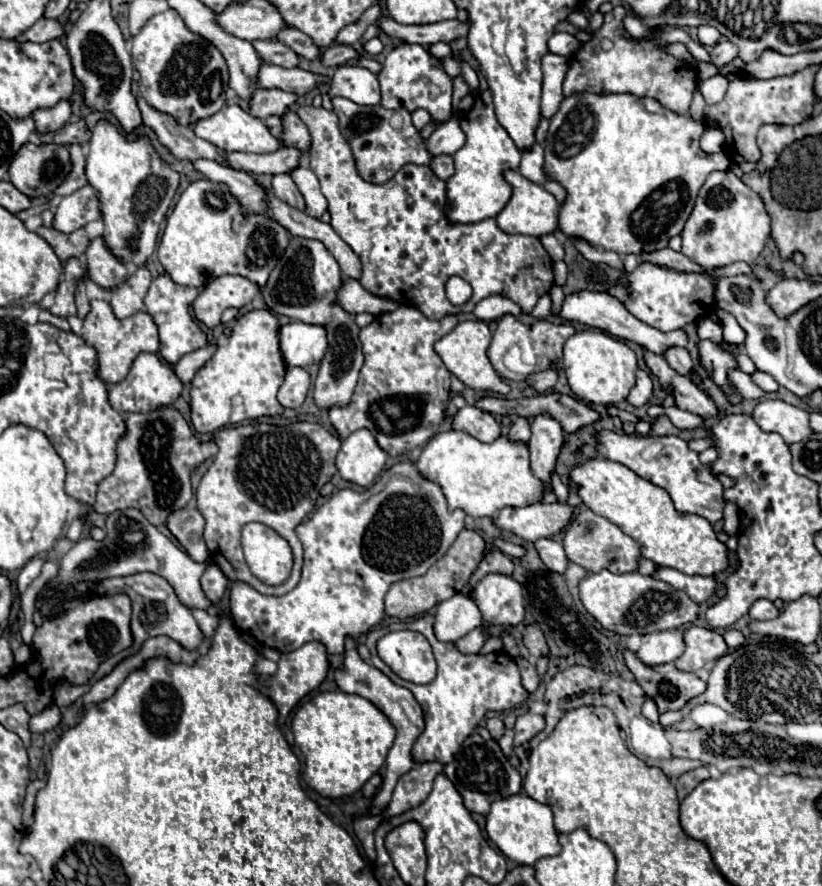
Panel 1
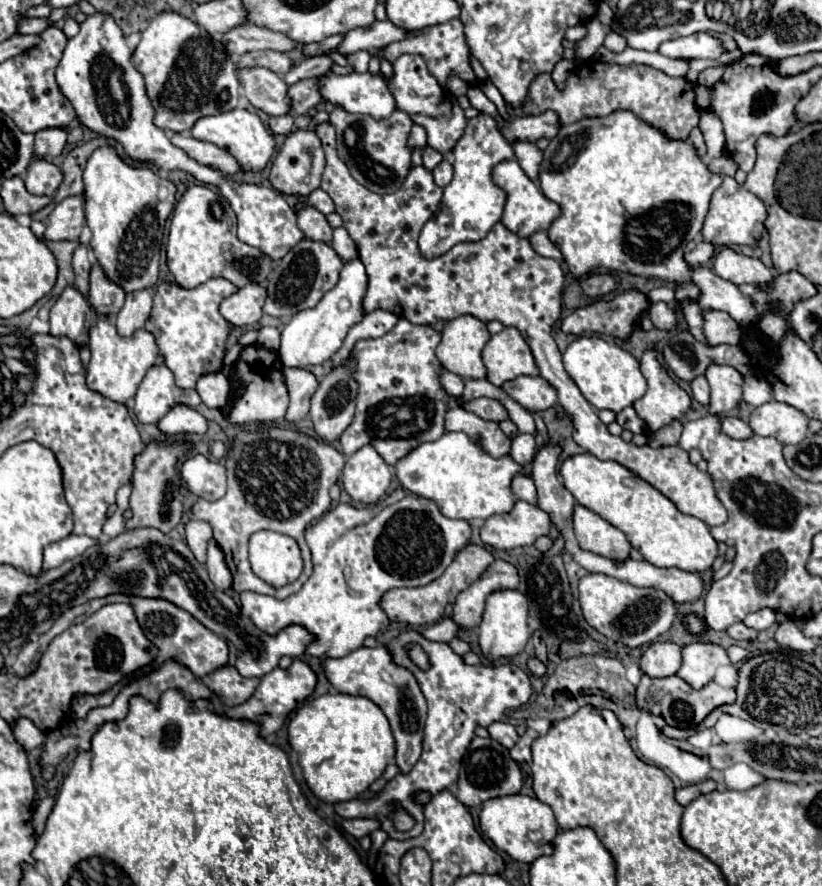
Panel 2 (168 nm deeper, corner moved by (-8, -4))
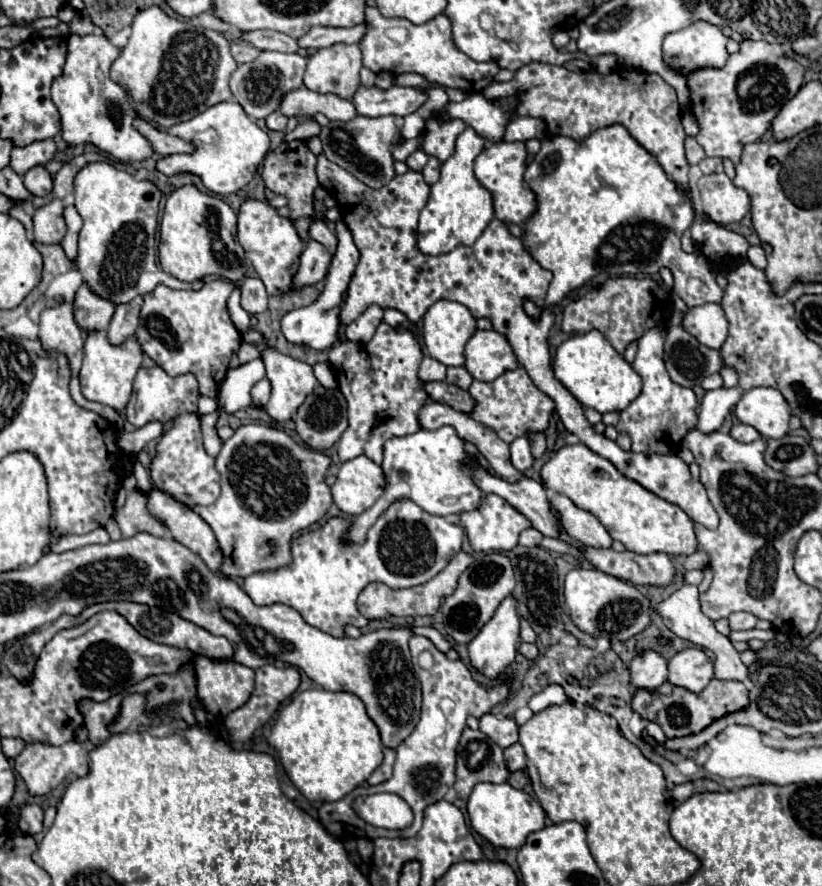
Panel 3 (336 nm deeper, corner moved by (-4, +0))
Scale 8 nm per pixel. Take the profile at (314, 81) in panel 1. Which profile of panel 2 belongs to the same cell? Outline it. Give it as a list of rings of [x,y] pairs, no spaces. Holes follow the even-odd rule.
[[[326,74],[318,80],[318,92],[324,100],[342,106],[348,112],[368,114],[376,120],[390,116],[396,110],[394,98],[386,80],[380,74]]]

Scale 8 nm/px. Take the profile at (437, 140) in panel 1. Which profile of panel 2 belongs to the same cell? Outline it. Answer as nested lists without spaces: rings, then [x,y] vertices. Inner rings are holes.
[[[426,146],[422,158],[424,158],[424,166],[426,166],[428,170],[432,170],[434,166],[438,166],[438,164],[444,160],[444,154],[438,152],[438,150],[434,150],[434,148],[430,148],[430,146]]]

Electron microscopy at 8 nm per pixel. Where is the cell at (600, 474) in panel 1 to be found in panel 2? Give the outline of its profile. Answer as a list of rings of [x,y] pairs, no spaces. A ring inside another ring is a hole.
[[[584,452],[564,460],[560,476],[564,486],[574,494],[576,502],[622,530],[632,548],[636,548],[646,562],[662,568],[704,572],[710,570],[718,558],[718,542],[712,538],[710,528],[702,520],[682,514],[672,500],[622,464],[614,460],[598,460],[596,456]]]

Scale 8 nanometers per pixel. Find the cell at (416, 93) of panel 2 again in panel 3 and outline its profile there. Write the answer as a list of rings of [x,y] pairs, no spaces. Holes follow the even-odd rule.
[[[428,118],[422,138],[422,150],[428,156],[436,156],[440,162],[448,160],[454,154],[454,142],[464,128],[466,124],[462,120]]]

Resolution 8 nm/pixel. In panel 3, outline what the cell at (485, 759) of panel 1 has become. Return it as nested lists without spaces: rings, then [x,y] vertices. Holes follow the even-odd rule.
[[[464,728],[458,744],[456,764],[456,792],[460,798],[468,798],[470,790],[478,782],[506,782],[508,770],[502,758],[502,748],[494,744],[480,730]]]

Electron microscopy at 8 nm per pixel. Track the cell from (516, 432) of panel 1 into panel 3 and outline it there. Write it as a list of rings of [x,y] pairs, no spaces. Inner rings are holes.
[[[516,438],[510,444],[510,454],[512,454],[514,468],[518,468],[520,472],[528,470],[532,466],[532,462],[534,462],[534,458],[530,454],[530,442],[526,438]]]

